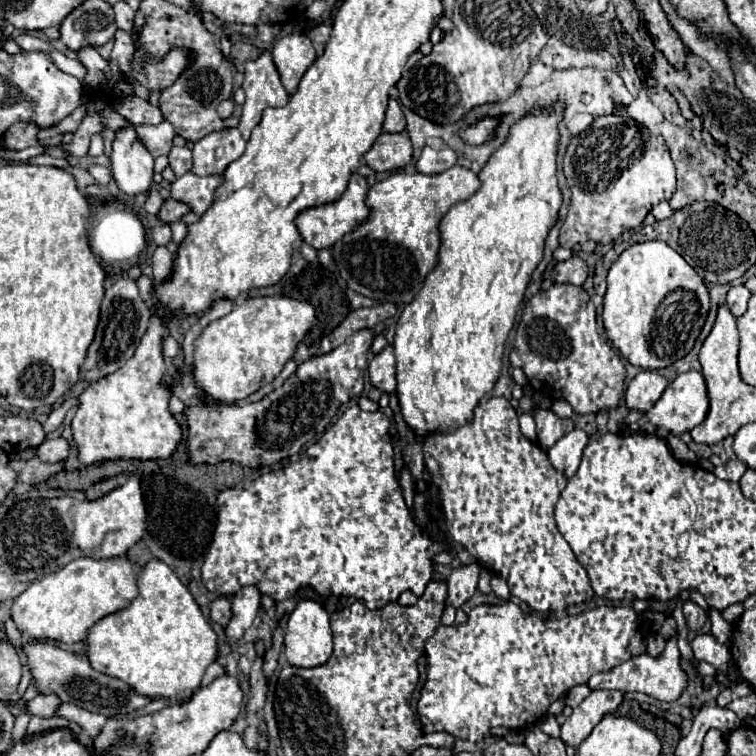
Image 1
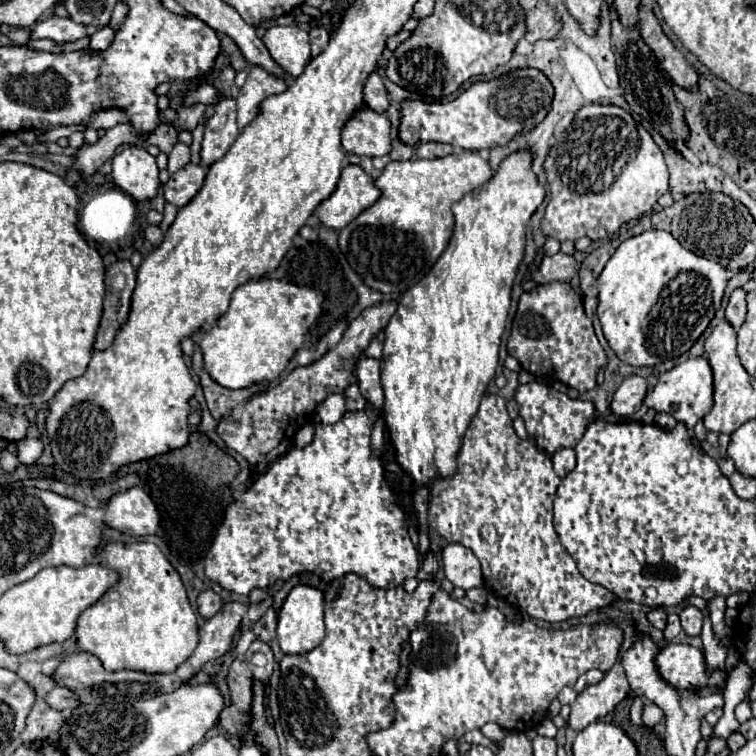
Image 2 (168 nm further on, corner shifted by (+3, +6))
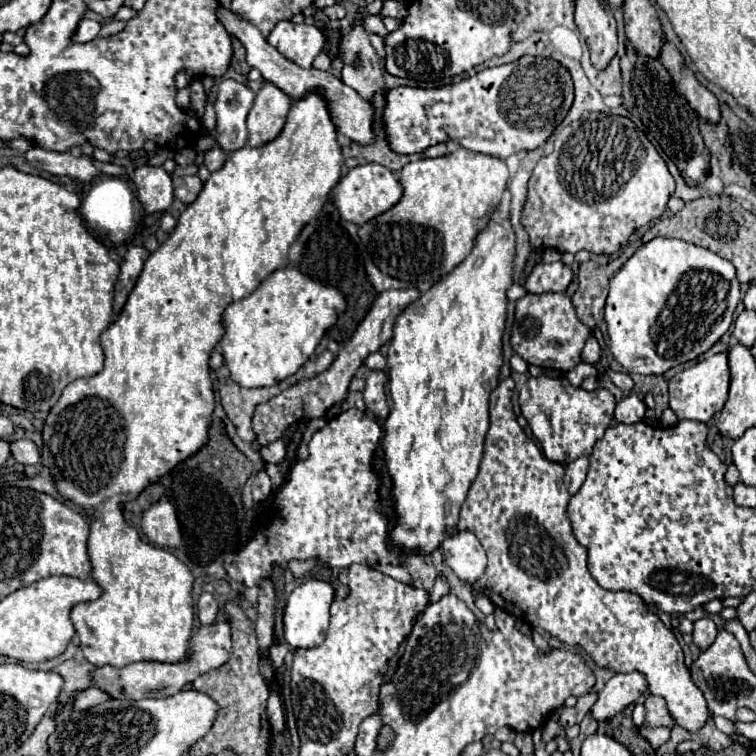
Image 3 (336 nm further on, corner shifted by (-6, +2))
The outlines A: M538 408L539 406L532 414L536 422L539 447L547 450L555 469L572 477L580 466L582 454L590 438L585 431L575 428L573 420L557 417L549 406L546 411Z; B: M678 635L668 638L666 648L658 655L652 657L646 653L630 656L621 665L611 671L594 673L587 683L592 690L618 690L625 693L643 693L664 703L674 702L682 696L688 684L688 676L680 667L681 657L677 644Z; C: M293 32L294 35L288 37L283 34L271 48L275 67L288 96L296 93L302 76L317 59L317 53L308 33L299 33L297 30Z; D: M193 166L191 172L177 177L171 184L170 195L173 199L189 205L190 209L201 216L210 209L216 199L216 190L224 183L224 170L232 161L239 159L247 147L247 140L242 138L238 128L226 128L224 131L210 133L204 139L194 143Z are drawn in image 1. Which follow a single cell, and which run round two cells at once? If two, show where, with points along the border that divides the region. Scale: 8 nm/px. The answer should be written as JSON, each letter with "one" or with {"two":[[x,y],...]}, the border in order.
{"A":{"two":[[574,429],[566,432],[547,450]]},"B":"one","C":"one","D":{"two":[[191,172],[198,175],[222,174]]}}

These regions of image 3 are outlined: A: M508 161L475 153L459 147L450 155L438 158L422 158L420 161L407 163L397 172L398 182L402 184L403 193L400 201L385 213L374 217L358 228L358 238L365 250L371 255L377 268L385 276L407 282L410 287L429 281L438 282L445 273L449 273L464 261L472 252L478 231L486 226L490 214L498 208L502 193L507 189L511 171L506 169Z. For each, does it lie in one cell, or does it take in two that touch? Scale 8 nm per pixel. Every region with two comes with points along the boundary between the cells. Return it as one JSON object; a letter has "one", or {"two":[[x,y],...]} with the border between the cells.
{"A":"one"}

